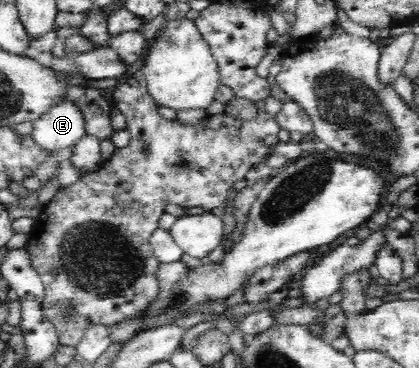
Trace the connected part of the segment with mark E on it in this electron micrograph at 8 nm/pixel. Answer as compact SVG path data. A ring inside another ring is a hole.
M64 95L32 121L31 137L43 151L57 154L64 148L76 147L77 142L86 136L84 124L82 111Z

